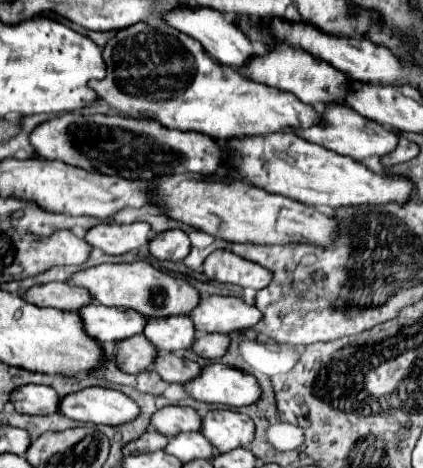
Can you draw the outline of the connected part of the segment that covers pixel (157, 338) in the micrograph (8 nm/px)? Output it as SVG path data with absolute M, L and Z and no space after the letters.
M186 315L150 318L145 327L145 337L163 353L177 349L191 349L197 329Z

